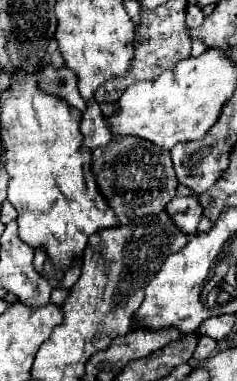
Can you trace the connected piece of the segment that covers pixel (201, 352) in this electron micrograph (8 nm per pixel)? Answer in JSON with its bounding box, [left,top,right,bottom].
[193,337,217,363]

